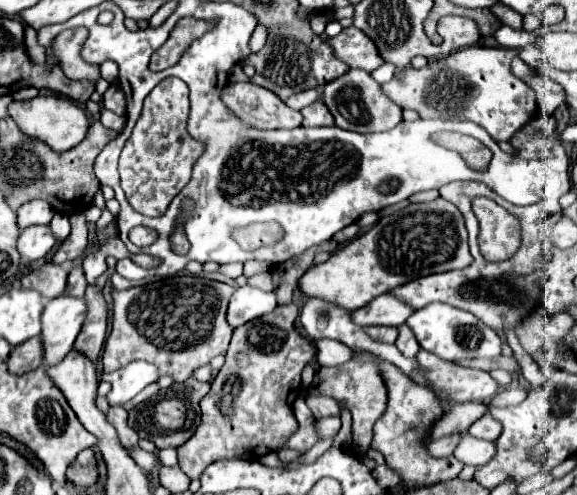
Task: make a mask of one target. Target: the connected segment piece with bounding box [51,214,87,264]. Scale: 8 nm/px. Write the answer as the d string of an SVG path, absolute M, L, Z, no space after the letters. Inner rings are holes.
M73 214L73 216L69 216L69 222L71 222L71 234L57 248L57 252L51 260L53 264L73 262L73 260L81 258L85 248L87 248L87 222L85 222L85 216L83 214Z

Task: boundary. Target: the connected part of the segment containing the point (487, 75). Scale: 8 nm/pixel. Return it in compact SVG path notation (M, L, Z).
M461 48L447 58L429 62L421 70L403 68L391 82L383 84L383 92L401 108L415 110L421 118L469 120L483 126L495 142L511 140L537 112L533 88L511 74L511 60L515 56L517 50L511 48Z

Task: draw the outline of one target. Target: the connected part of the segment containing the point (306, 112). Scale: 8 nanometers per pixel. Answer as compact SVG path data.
M323 100L313 102L311 106L305 106L301 110L303 114L303 126L333 126L333 116L327 110L327 106L323 104Z

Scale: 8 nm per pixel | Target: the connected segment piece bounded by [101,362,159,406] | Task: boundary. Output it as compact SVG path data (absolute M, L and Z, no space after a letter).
M131 362L117 372L103 374L101 380L111 384L111 392L107 394L109 406L123 406L133 396L137 396L145 386L153 384L159 378L159 372L149 362Z

